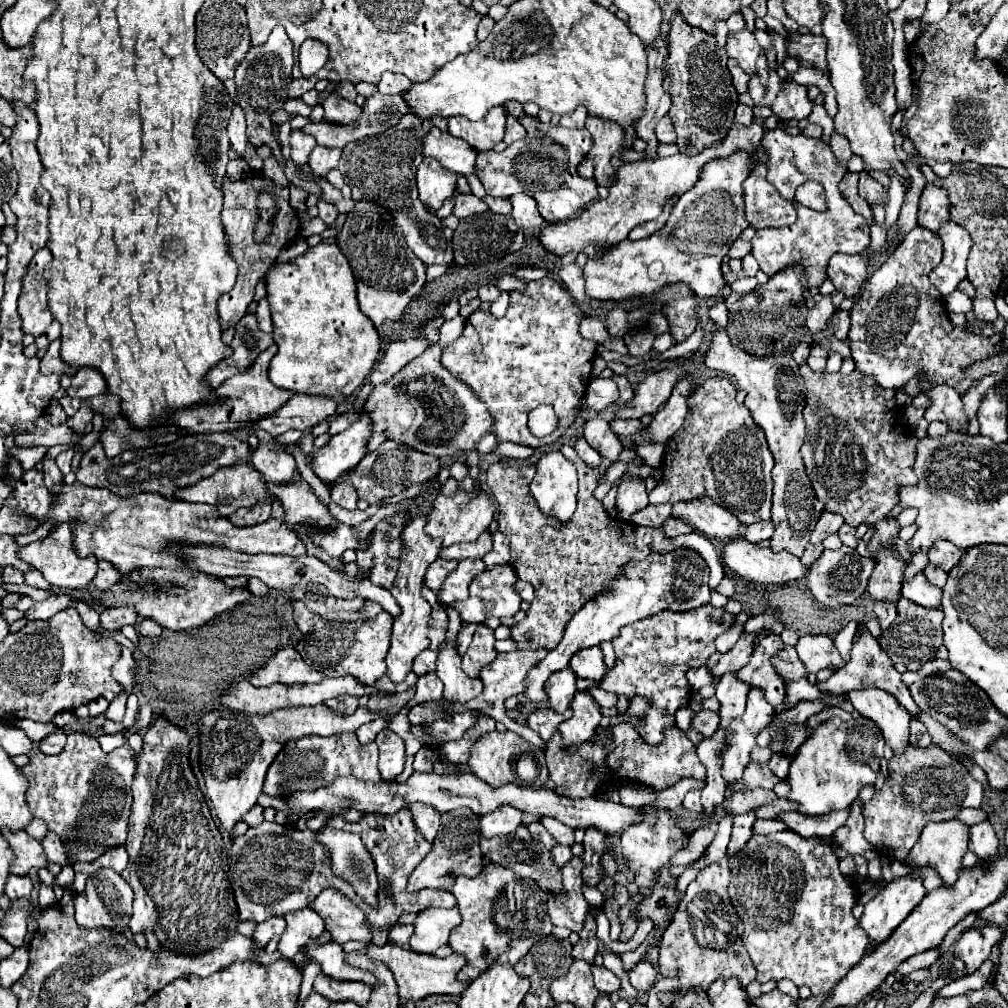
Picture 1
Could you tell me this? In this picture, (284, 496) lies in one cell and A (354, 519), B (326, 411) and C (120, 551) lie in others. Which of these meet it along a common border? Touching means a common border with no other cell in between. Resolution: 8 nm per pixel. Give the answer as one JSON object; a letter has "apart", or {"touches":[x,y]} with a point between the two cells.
{"A":{"touches":[330,514]},"B":"apart","C":{"touches":[292,529]}}

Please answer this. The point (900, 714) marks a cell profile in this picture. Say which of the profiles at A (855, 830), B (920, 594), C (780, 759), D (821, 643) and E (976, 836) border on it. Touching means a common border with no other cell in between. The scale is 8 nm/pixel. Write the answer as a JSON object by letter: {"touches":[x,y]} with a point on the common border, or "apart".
{"A":"apart","B":"apart","C":"apart","D":"apart","E":"apart"}

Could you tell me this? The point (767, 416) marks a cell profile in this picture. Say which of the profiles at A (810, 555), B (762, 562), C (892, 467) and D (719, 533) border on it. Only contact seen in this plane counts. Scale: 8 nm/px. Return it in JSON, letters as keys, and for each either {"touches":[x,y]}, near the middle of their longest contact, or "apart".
{"A":{"touches":[804,549]},"B":{"touches":[784,550]},"C":{"touches":[804,441]},"D":"apart"}

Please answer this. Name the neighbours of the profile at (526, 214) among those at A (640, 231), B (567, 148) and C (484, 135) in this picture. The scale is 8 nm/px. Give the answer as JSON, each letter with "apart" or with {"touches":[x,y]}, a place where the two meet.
{"A":"apart","B":{"touches":[535,201]},"C":"apart"}

